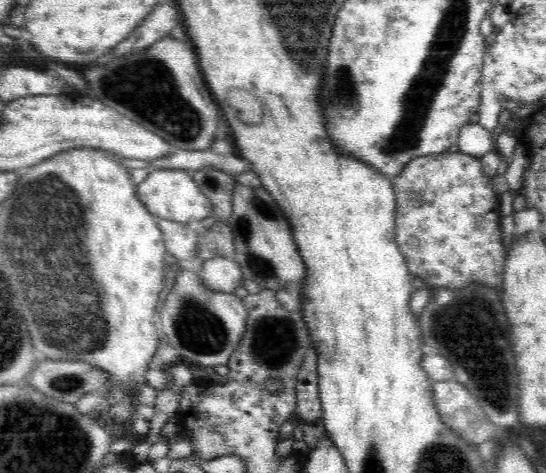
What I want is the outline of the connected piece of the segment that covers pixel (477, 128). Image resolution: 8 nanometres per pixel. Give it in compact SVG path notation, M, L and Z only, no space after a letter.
M479 122L469 123L458 133L459 152L480 159L485 153L495 150L495 138L495 133L489 132Z

